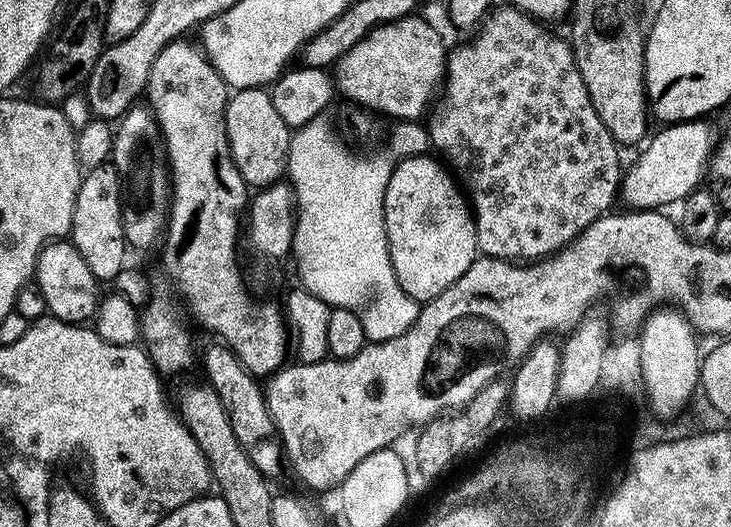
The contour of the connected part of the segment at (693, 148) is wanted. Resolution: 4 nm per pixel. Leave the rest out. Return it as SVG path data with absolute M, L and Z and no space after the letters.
M707 119L686 120L683 123L669 123L667 126L661 127L661 132L656 137L653 135L647 141L648 149L633 162L627 165L626 171L622 176L622 183L619 195L624 196L624 200L629 209L635 211L653 211L663 209L663 204L672 204L682 202L691 192L701 187L706 169L709 167L710 157L714 152L714 138L712 140L712 132L708 129Z

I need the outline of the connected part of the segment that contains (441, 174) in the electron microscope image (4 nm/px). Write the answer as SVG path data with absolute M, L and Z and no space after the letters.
M427 154L401 159L390 174L384 202L384 225L390 262L398 278L398 286L402 286L402 290L406 290L406 294L417 302L432 300L442 294L442 290L458 282L458 278L466 274L466 270L478 256L476 225L465 193L454 179L453 173L439 159L436 161L431 158Z

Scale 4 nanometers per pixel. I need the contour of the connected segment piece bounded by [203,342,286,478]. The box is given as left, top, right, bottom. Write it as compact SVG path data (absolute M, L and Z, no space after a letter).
M212 342L204 352L204 376L208 387L217 392L229 416L230 426L241 443L242 450L249 456L250 462L267 478L273 478L286 464L284 445L276 435L276 423L268 413L268 402L261 381L249 372L248 367L229 350L223 342Z

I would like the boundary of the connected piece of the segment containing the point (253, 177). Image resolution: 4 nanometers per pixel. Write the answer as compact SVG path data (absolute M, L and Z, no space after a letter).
M237 89L224 108L224 125L231 156L249 187L261 190L285 175L292 130L277 113L267 89Z

